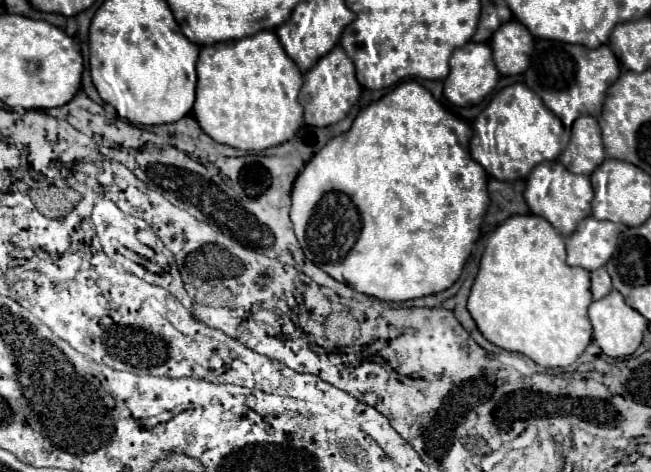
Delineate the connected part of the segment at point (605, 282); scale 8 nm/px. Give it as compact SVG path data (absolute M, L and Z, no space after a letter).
M598 268L592 272L592 294L594 300L600 300L602 296L606 296L612 290L612 280L606 272L606 268Z

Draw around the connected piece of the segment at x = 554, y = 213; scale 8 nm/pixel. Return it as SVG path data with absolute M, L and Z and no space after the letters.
M544 162L538 164L530 176L528 176L528 186L524 190L524 198L532 210L532 214L546 218L560 234L568 236L574 232L576 224L584 218L590 216L590 202L592 202L594 190L590 184L590 178L584 174L572 174L568 172L560 162Z

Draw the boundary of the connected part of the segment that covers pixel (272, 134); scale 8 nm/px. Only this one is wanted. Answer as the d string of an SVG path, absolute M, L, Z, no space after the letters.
M272 30L256 32L254 36L246 36L242 40L204 46L196 62L196 72L198 81L192 112L200 128L212 140L220 144L228 144L232 148L240 148L240 150L266 150L270 146L278 146L294 138L294 134L302 126L304 108L298 104L302 74L296 68L296 64L288 58L278 36Z

